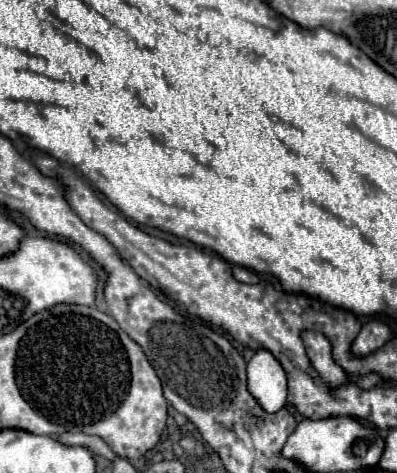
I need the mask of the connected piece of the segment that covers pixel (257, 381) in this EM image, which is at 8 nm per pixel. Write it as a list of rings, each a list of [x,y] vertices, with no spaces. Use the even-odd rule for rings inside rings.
[[[259,349],[247,363],[249,391],[257,403],[275,413],[287,405],[287,373],[271,351]]]

